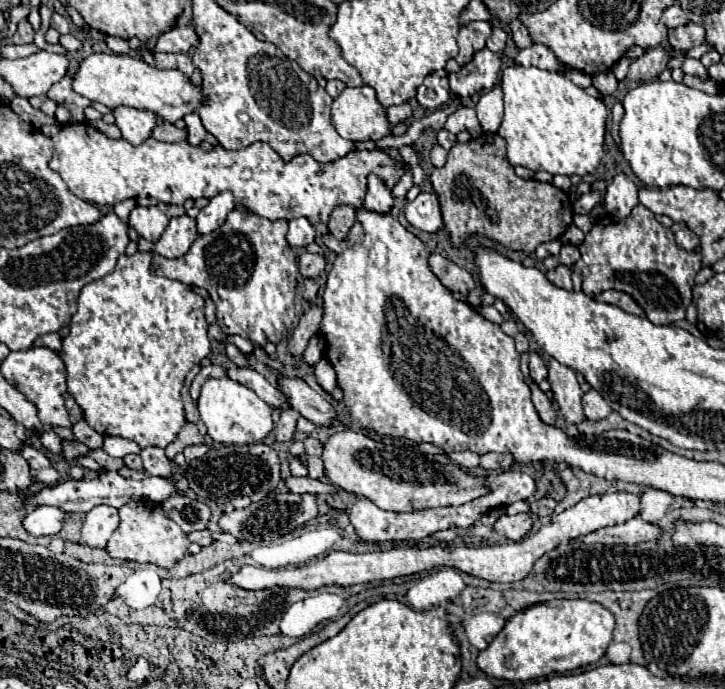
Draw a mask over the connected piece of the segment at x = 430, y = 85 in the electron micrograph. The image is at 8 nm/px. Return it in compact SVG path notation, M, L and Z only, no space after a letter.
M429 75L421 87L417 89L417 101L419 105L423 105L429 111L439 109L441 105L445 105L451 97L451 89L449 89L449 79L447 77L439 77L439 75Z

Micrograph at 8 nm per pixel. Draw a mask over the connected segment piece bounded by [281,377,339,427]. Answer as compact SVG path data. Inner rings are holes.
M283 377L281 389L287 395L291 407L317 427L331 427L331 421L339 419L337 409L325 397L315 393L305 381Z

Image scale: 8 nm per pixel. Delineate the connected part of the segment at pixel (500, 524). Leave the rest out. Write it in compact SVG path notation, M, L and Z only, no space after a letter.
M519 513L519 515L501 515L495 525L493 531L501 537L501 539L511 539L511 541L519 541L523 539L529 529L533 525L533 517L529 513Z

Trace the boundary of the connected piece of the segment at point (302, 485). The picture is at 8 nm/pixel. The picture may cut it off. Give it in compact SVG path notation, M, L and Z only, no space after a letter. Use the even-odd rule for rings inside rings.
M289 475L285 479L285 485L291 493L335 493L337 491L333 485L315 481L311 477L295 477L295 475Z

